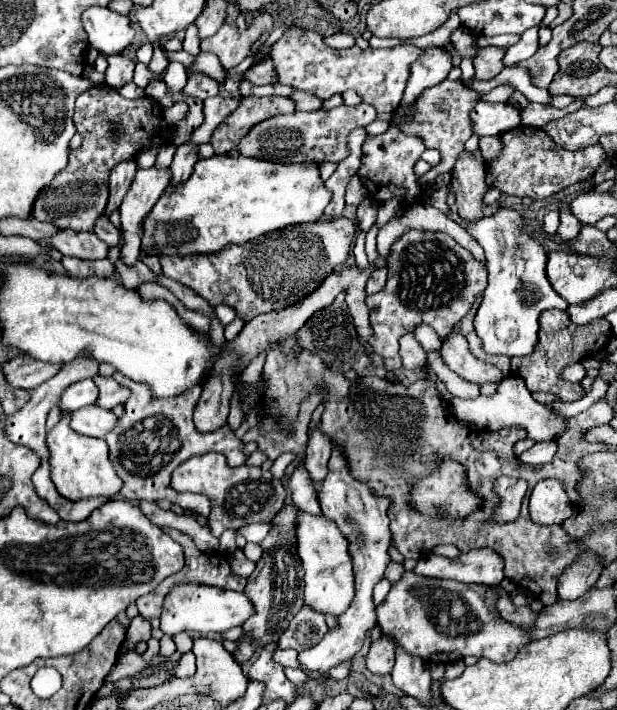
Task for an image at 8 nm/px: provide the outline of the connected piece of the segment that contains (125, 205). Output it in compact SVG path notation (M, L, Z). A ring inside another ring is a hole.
M138 168L136 178L120 204L122 228L124 228L124 246L120 248L122 258L128 264L134 264L140 258L140 236L142 220L148 216L152 206L158 202L160 194L170 184L170 168Z

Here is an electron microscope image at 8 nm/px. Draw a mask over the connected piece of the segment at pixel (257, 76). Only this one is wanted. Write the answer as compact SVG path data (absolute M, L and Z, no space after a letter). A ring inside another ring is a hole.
M266 58L260 64L254 64L244 72L244 80L252 84L276 84L276 70L272 66L272 60Z

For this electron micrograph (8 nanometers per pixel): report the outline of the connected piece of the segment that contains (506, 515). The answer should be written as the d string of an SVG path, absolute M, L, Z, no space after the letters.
M502 476L502 478L498 478L494 488L500 494L500 504L498 504L494 518L502 520L502 522L514 520L516 514L520 514L520 504L526 494L526 482L518 480L518 478Z

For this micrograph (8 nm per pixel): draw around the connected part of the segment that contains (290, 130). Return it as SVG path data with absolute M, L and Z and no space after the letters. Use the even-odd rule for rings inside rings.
M366 102L358 106L338 106L328 110L316 112L294 112L294 114L280 114L272 116L266 122L258 122L252 126L236 152L240 156L254 156L266 158L268 162L284 162L284 164L302 164L302 162L342 162L348 156L348 134L354 128L366 126L376 120L376 110Z

